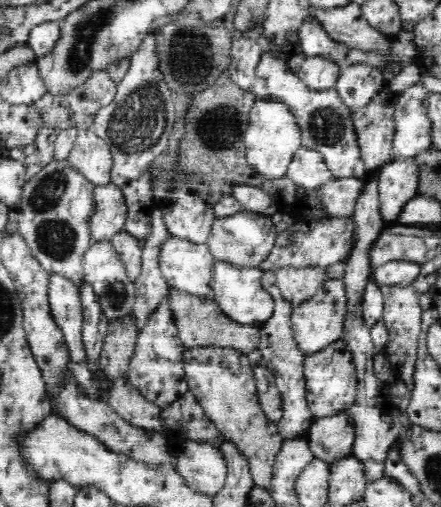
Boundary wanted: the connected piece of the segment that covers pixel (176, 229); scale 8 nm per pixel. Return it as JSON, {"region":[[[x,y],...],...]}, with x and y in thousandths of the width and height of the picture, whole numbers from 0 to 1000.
{"region":[[[385,379],[385,394],[363,402],[367,448],[385,467],[404,467],[442,483],[469,483],[490,434],[483,404],[422,379]]]}

